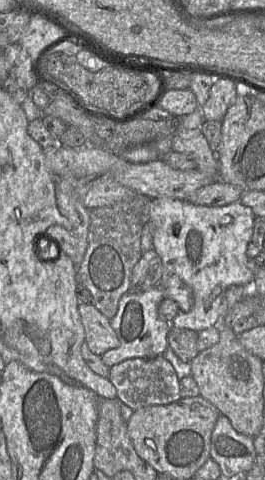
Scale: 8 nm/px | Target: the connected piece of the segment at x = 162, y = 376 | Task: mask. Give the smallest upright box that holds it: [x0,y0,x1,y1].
[108,356,181,411]

